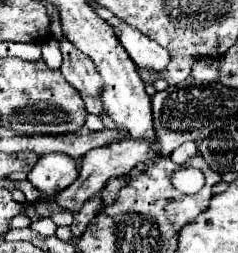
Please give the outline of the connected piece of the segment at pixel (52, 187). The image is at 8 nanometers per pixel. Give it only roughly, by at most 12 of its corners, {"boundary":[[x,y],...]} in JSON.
{"boundary":[[62,152],[42,154],[28,180],[52,198],[78,178]]}

